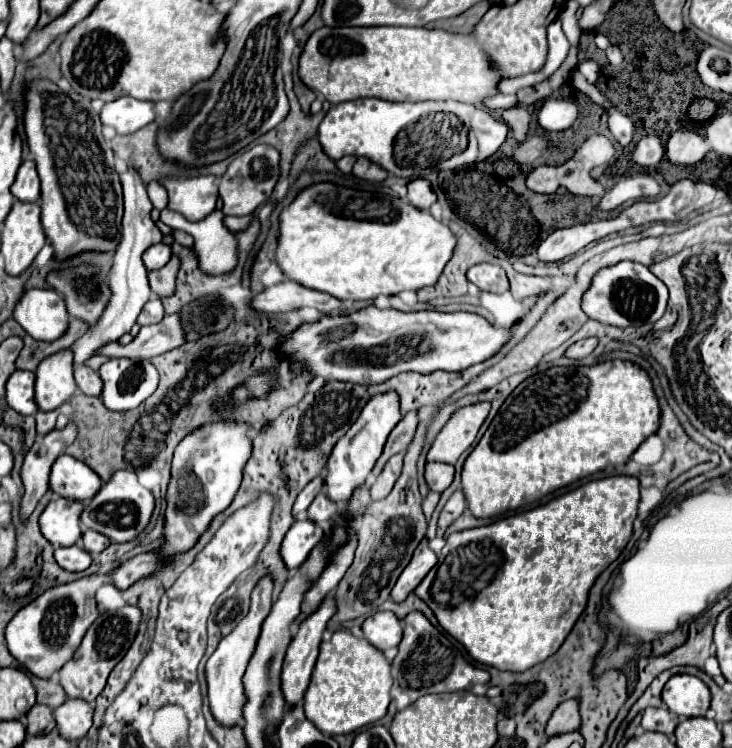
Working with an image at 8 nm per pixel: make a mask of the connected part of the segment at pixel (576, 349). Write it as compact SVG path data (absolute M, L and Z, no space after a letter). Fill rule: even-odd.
M585 338L585 340L579 340L579 342L575 342L573 346L569 346L569 350L565 352L565 356L567 358L585 358L585 356L589 356L593 350L595 350L595 346L597 346L597 338Z

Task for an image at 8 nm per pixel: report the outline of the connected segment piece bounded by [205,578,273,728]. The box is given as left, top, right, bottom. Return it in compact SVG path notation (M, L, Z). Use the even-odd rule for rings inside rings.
M265 578L255 586L255 590L251 594L251 610L249 610L249 614L237 624L237 628L233 632L229 632L227 636L221 638L215 652L211 654L211 658L205 664L209 708L211 708L213 718L225 728L233 728L233 726L243 724L243 706L247 702L245 690L243 690L243 674L245 674L247 664L249 664L249 660L251 660L251 656L255 652L255 644L257 644L259 634L261 634L261 624L269 614L271 604L273 604L273 580Z

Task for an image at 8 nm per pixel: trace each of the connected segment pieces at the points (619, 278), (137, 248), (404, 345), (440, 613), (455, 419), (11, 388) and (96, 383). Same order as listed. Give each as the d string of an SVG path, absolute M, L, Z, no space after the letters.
M621 262L613 268L597 272L591 288L583 296L583 308L593 320L619 328L657 322L667 308L667 286L657 280L647 266L637 262Z
M129 166L127 172L123 172L119 178L121 178L123 196L125 196L125 216L123 216L123 240L113 256L113 266L111 266L111 276L109 276L111 298L109 298L101 318L69 348L73 352L73 364L83 364L91 356L95 356L99 348L103 348L109 342L117 342L123 334L131 332L143 304L151 298L151 288L147 282L147 268L143 266L141 254L149 246L159 244L163 240L163 234L151 220L153 204L147 196L147 188L145 188L143 180L139 178L139 172L135 170L135 166Z
M375 306L349 316L323 316L319 322L303 324L281 344L281 354L305 362L313 376L333 376L355 384L381 384L401 372L431 374L435 370L461 372L495 356L513 336L513 326L499 328L471 312L443 314L437 310L399 312Z
M611 476L611 478L601 478L601 480L593 480L587 482L579 488L575 488L573 492L567 492L543 506L537 506L529 512L521 512L503 520L497 520L493 524L481 526L481 528L471 528L471 530L461 530L455 532L447 538L445 548L441 550L439 556L439 564L421 580L421 584L415 588L415 594L427 602L427 606L435 612L439 624L455 638L459 640L467 652L481 664L493 666L497 670L509 670L509 672L523 672L533 668L535 664L547 660L553 652L557 652L557 648L561 646L561 642L565 640L565 636L571 632L573 624L577 622L577 616L581 616L581 612L585 610L587 604L587 594L589 588L593 586L593 582L597 580L597 576L613 562L619 558L619 554L623 552L625 544L631 538L631 526L633 520L637 516L637 504L639 504L639 480L633 476Z
M477 402L471 406L457 408L441 432L435 436L429 452L427 462L445 462L455 464L457 458L473 444L481 424L489 414L489 402Z
M15 370L5 384L7 404L23 416L29 416L37 410L37 404L33 404L33 380L35 380L33 372Z
M89 366L75 368L75 382L81 388L81 392L87 396L99 396L101 394L101 378Z

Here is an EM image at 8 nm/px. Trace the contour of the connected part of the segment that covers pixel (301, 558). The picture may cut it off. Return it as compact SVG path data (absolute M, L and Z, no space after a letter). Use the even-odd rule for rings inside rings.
M297 520L281 542L279 554L281 560L285 562L285 568L289 570L299 568L307 560L309 552L321 542L321 538L323 538L323 528L319 528L311 520Z

